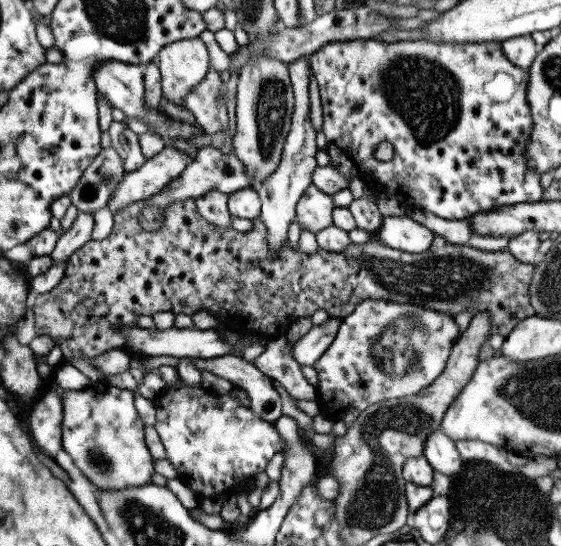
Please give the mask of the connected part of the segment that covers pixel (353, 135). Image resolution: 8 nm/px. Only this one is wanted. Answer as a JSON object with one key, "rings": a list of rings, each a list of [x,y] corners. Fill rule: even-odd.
{"rings":[[[371,38],[332,41],[325,42],[321,49],[310,54],[308,61],[311,74],[318,86],[322,109],[321,130],[325,136],[324,148],[329,156],[328,165],[336,169],[347,182],[351,182],[356,188],[371,186],[372,183],[379,191],[395,197],[405,207],[425,210],[441,219],[448,220],[463,219],[472,216],[475,212],[488,212],[495,208],[541,200],[541,194],[544,191],[539,185],[541,174],[526,166],[524,154],[525,148],[528,147],[529,134],[531,134],[531,115],[529,115],[528,103],[525,101],[528,72],[521,71],[519,67],[515,67],[505,59],[499,42],[443,43],[422,39],[387,43]],[[381,141],[389,141],[393,147],[392,158],[388,161],[378,161],[373,156]]]}

